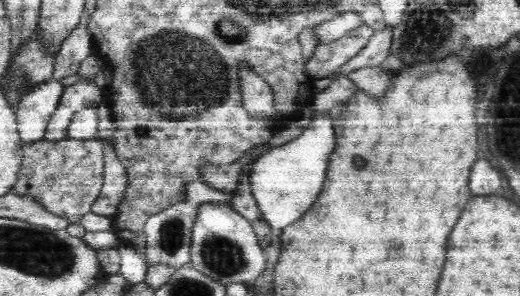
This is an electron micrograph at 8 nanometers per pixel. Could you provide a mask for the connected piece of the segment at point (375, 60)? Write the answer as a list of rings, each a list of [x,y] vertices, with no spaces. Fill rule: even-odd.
[[[386,25],[384,29],[374,32],[367,41],[366,47],[359,51],[354,57],[340,67],[338,67],[334,74],[348,75],[356,69],[364,67],[380,66],[385,59],[390,55],[390,46],[393,38],[393,27]]]

